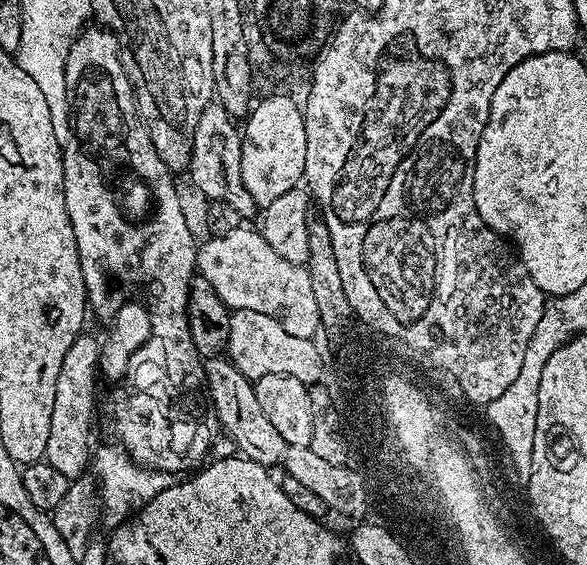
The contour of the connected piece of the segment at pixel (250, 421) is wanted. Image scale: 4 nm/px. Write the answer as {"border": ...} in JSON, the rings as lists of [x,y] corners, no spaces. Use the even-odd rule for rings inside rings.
{"border":[[[215,357],[205,360],[204,387],[214,416],[218,418],[219,428],[234,440],[235,448],[261,467],[277,468],[286,455],[286,442],[280,433],[276,433],[272,421],[268,421],[268,413],[264,413],[264,405],[260,405],[256,397],[253,382],[244,373],[240,373],[240,369],[236,369],[229,358]]]}

